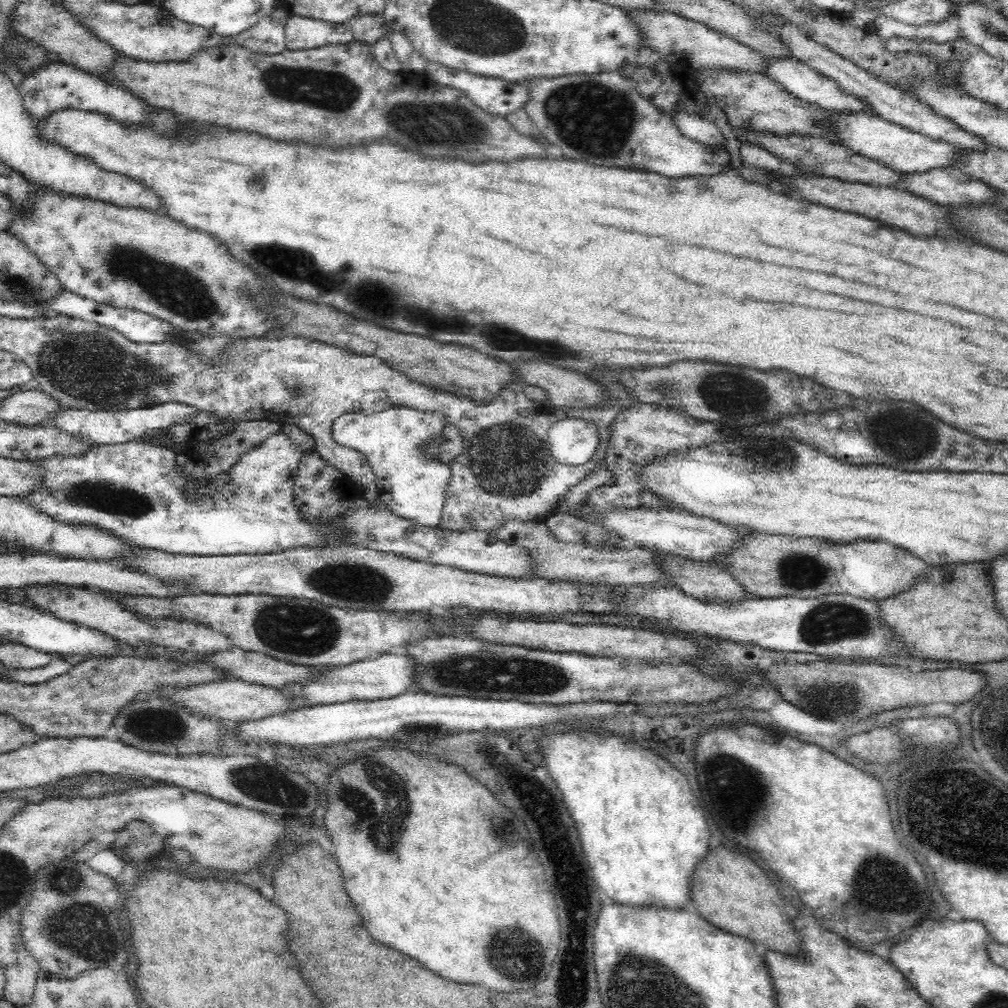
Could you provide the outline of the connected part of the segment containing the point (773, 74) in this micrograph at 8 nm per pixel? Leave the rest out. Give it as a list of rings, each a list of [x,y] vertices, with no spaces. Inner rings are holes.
[[[768,57],[768,63],[770,63],[770,66],[768,66],[767,76],[780,83],[786,91],[806,102],[818,105],[827,111],[837,112],[837,114],[847,114],[848,116],[852,116],[852,114],[874,115],[874,107],[872,105],[862,101],[858,95],[844,91],[840,87],[840,83],[834,81],[832,77],[818,73],[812,67],[796,59]]]

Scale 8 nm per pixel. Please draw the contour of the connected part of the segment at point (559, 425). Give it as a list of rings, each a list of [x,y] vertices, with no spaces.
[[[567,419],[556,422],[549,430],[550,452],[560,465],[582,466],[598,450],[600,433],[596,424]]]

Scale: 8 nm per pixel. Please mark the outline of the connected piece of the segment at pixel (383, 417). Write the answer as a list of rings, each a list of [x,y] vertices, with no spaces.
[[[396,407],[370,417],[359,413],[344,414],[332,422],[331,435],[336,444],[366,455],[376,475],[379,499],[392,514],[427,527],[436,527],[451,468],[440,455],[426,453],[426,446],[436,444],[436,440],[440,442],[438,438],[447,424],[435,412]]]

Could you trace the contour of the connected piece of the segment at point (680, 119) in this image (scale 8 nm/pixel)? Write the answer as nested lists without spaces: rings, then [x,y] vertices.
[[[680,109],[679,111],[668,111],[662,113],[671,118],[671,121],[674,123],[675,128],[680,131],[680,134],[682,136],[686,136],[686,138],[690,138],[702,144],[722,144],[725,147],[725,140],[722,136],[722,133],[718,130],[718,127],[710,120],[704,120],[698,114],[692,113],[690,111],[682,111],[682,109]]]

